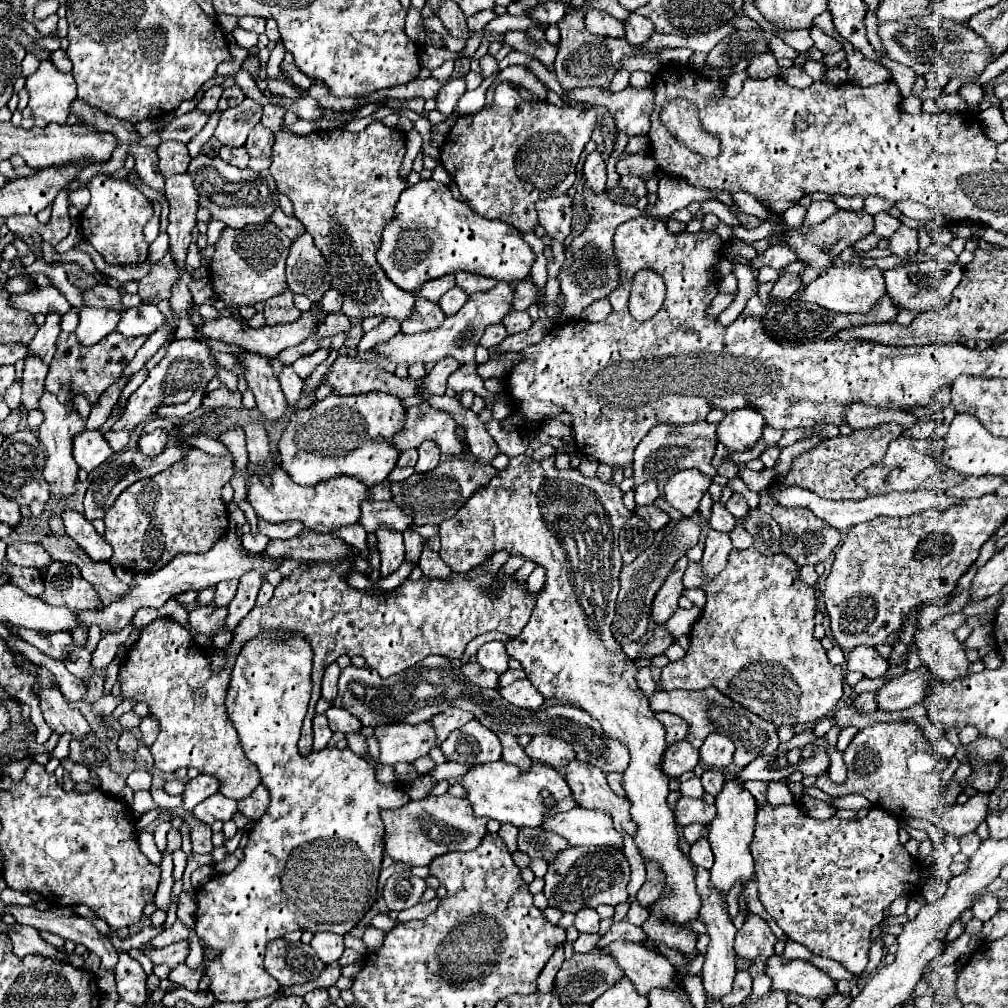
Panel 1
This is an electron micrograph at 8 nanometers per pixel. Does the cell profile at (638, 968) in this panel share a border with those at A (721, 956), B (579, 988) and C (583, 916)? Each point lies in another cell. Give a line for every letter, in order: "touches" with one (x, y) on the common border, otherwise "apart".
A: apart
B: touches (614, 960)
C: apart

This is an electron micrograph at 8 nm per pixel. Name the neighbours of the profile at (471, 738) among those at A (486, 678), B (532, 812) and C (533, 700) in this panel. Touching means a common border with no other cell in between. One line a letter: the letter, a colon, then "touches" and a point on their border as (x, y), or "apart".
A: apart
B: touches (486, 763)
C: apart

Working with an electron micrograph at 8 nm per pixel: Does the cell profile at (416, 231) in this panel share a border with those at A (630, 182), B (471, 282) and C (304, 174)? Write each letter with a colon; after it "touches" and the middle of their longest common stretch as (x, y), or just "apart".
A: apart
B: touches (476, 274)
C: touches (379, 246)

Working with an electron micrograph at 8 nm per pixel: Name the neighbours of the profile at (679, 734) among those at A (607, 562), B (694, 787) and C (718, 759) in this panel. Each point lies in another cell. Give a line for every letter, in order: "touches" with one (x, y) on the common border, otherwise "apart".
A: touches (664, 728)
B: apart
C: apart

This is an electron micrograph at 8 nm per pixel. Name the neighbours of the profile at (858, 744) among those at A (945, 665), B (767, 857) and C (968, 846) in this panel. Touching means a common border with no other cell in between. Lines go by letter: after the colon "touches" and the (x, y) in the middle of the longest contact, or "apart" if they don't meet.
A: apart
B: touches (888, 812)
C: touches (967, 833)

